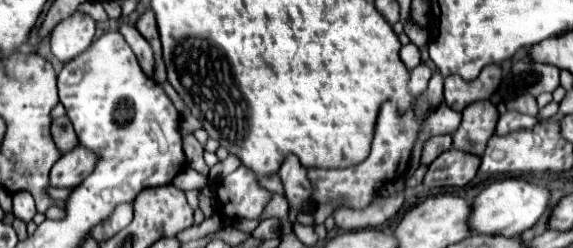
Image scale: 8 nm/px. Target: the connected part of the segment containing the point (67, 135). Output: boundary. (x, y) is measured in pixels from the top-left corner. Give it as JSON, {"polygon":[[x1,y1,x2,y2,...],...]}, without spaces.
{"polygon":[[68,116,56,118,52,122,52,138,58,144,62,154,66,154,66,152,70,152,72,148,78,146,78,138,76,138,76,132,74,132,72,122,68,120]]}

